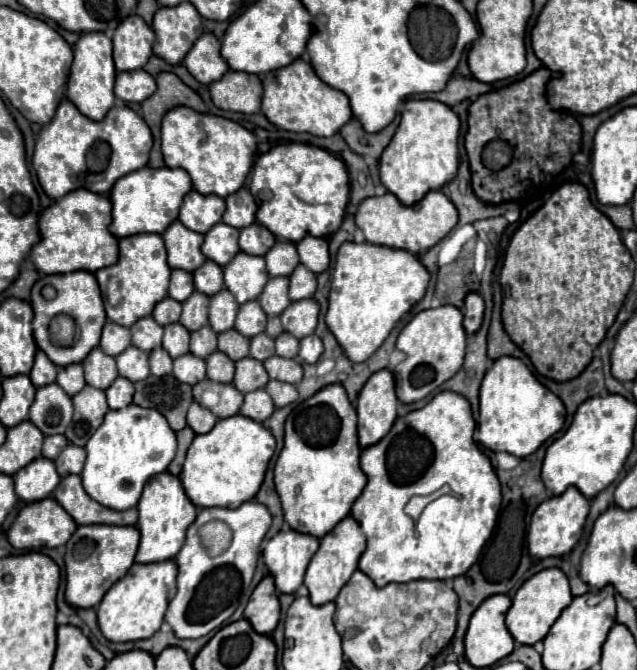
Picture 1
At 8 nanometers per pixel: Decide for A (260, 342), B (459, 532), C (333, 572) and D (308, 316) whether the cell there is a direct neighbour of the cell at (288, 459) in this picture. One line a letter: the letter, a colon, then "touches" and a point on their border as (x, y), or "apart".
A: apart
B: touches (366, 481)
C: touches (334, 526)
D: apart

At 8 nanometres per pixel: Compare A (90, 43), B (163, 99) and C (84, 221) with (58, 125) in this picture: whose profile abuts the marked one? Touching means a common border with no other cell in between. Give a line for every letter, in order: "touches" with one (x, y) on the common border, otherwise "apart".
A: touches (85, 114)
B: touches (145, 121)
C: touches (81, 188)

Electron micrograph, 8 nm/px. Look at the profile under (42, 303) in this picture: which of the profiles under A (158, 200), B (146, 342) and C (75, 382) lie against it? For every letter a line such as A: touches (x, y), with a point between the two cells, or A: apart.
A: apart
B: apart
C: touches (70, 364)

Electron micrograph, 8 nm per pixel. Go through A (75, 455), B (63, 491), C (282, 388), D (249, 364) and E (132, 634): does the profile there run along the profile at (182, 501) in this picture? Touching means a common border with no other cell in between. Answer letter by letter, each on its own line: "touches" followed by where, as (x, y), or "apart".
A: apart
B: touches (137, 515)
C: apart
D: apart
E: touches (153, 562)

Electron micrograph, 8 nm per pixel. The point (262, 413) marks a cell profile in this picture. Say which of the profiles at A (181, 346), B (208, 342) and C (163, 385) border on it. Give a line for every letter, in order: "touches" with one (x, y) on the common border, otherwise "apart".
A: apart
B: apart
C: apart

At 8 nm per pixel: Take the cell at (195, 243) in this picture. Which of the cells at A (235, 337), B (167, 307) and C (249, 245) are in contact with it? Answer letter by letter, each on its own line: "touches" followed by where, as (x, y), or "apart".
A: apart
B: apart
C: apart

